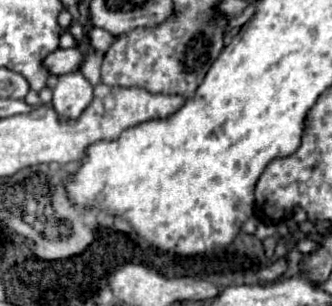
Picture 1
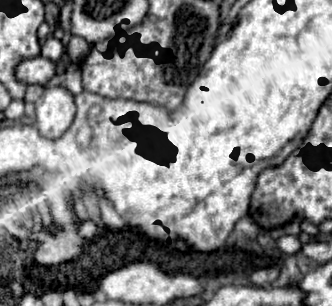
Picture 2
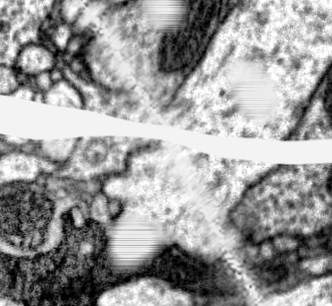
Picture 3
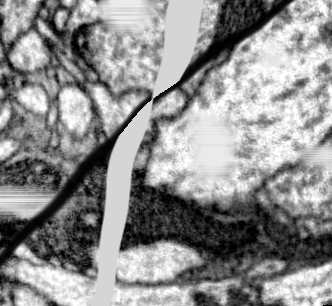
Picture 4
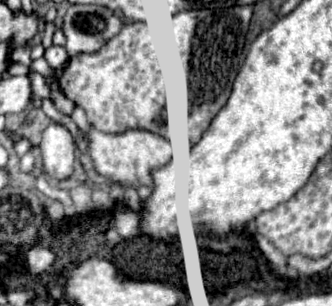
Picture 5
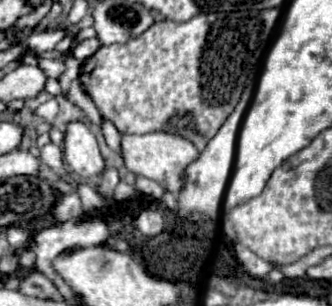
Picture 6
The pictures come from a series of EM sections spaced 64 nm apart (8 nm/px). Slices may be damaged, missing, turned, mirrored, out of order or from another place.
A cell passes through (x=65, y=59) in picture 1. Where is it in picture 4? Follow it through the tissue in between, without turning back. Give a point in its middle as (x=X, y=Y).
(x=34, y=52)

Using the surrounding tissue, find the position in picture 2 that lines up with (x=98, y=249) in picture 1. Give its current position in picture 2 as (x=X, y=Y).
(x=95, y=253)

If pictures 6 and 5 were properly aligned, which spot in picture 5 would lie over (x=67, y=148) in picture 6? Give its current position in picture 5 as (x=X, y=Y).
(x=45, y=158)

